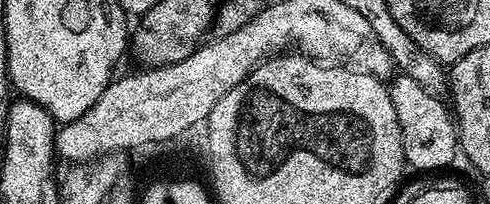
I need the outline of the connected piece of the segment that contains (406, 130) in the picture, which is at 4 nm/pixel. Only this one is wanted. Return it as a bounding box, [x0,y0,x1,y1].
[388,76,459,170]

